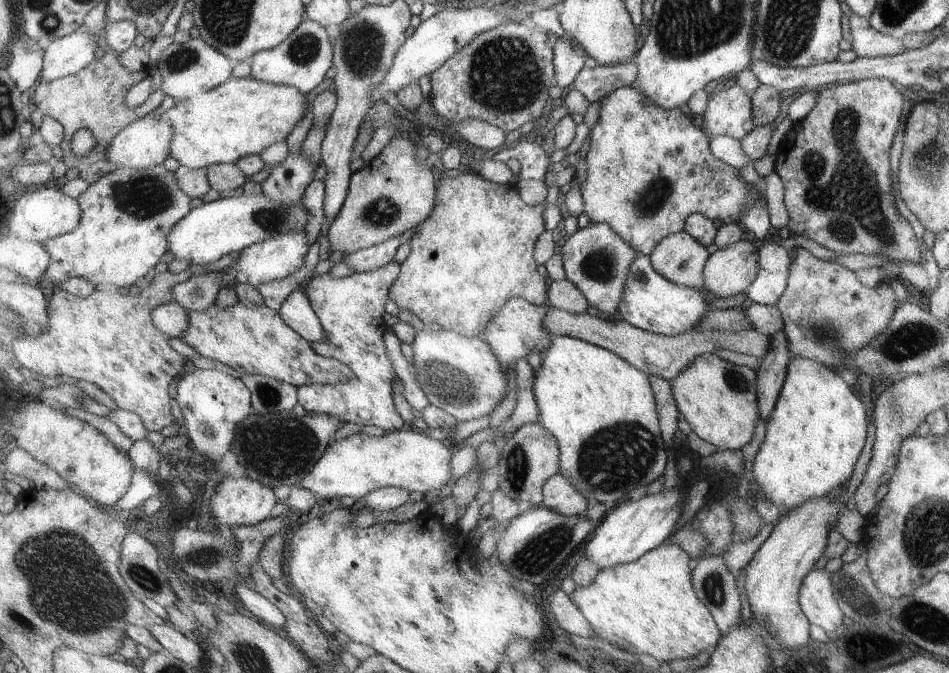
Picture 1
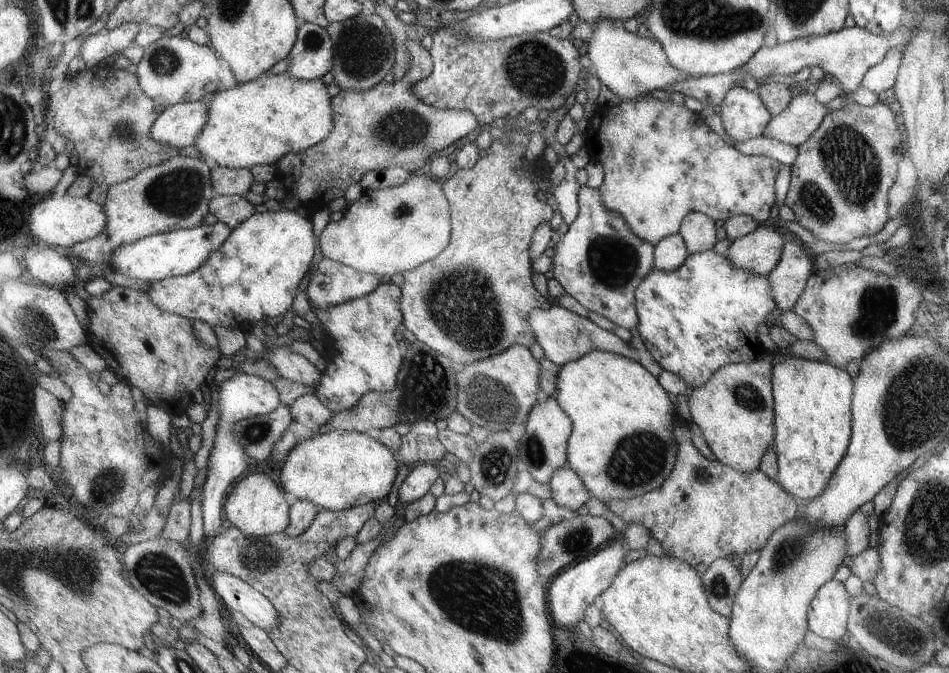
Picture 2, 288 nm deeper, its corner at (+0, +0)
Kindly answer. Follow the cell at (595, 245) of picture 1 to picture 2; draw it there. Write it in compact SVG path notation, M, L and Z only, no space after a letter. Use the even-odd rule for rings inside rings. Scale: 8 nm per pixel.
M583 186L579 202L579 218L555 246L555 278L565 286L567 294L577 298L589 312L605 316L621 334L627 334L639 324L635 292L653 270L655 246L633 234L621 214L609 212L599 190Z

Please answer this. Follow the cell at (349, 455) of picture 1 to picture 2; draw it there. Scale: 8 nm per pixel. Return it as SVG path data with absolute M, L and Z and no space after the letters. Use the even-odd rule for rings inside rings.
M325 430L293 448L283 462L279 480L285 492L315 502L323 510L341 512L371 502L385 502L393 480L397 480L397 468L395 452L381 440L373 440L369 434L361 432Z

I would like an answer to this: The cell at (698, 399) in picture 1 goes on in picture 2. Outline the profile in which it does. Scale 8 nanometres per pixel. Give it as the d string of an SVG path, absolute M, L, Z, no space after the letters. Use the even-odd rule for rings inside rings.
M757 358L755 362L731 364L717 370L703 388L697 388L687 394L689 396L689 412L693 422L701 428L701 434L711 448L717 462L741 472L753 474L759 470L759 460L767 454L767 450L775 444L775 402L773 402L773 368L767 358Z

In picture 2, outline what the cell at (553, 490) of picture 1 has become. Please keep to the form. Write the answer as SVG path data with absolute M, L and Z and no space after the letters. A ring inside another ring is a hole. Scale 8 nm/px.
M569 466L563 470L557 470L549 486L551 486L551 498L555 500L555 504L565 506L573 512L579 510L583 504L587 504L587 500L591 498L583 478Z

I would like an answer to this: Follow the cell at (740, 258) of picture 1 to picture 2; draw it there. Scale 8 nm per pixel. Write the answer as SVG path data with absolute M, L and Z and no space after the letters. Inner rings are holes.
M757 226L753 232L735 238L725 256L743 270L767 276L781 262L785 238L771 226Z

